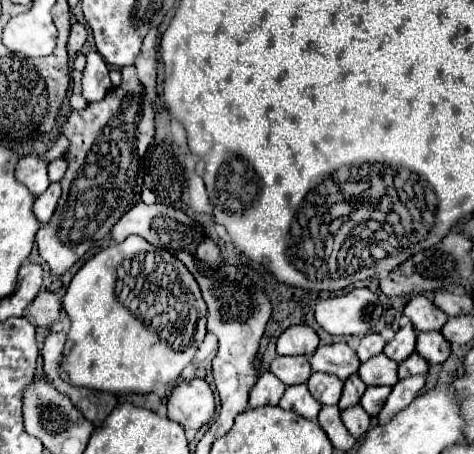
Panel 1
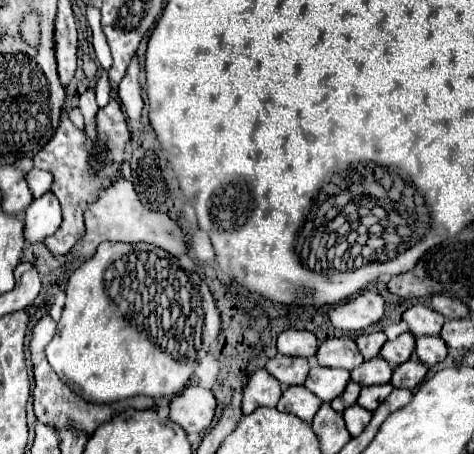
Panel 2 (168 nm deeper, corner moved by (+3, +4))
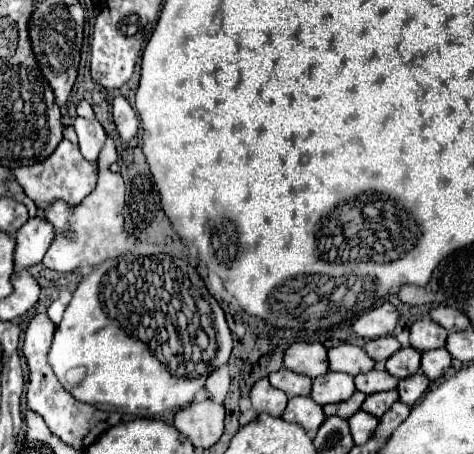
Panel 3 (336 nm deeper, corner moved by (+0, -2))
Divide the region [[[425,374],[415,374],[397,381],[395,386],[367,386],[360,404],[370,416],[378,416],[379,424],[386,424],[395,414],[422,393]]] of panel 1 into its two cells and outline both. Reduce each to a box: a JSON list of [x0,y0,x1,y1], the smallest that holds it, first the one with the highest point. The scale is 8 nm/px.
[[378,374,426,424],[360,386,392,416]]

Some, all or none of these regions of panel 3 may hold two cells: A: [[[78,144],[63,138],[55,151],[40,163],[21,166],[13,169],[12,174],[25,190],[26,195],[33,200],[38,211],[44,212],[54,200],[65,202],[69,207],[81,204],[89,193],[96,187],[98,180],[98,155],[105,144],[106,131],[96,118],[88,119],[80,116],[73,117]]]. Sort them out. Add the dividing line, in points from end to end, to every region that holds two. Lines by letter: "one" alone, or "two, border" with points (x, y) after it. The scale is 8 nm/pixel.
A: two, border (78, 144), (79, 152), (85, 158), (90, 161), (97, 160)

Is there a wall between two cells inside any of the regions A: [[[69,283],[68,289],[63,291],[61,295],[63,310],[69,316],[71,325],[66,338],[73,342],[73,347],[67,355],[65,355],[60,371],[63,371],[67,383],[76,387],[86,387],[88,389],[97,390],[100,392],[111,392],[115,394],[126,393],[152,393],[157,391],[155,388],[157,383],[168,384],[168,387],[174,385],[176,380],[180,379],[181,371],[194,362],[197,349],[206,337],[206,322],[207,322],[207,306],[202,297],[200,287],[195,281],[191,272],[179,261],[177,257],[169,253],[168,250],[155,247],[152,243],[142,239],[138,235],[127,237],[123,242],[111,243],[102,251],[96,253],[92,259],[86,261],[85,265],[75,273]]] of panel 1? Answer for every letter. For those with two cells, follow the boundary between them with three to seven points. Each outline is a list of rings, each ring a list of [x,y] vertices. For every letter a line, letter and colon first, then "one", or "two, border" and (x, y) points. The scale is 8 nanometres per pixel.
A: one

